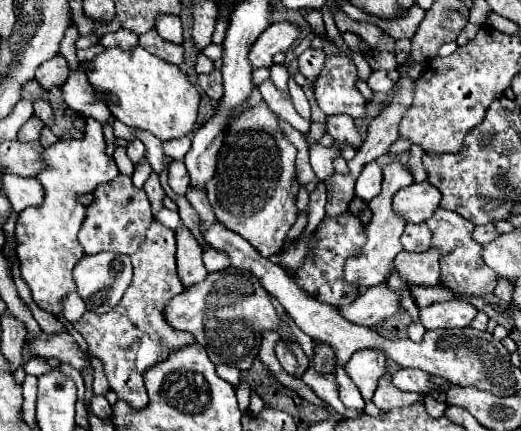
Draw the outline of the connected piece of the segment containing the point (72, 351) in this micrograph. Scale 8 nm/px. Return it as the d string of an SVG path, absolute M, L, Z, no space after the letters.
M59 332L59 334L45 334L31 344L31 348L23 348L25 360L31 358L31 352L43 356L43 358L57 358L61 364L73 366L77 372L85 372L89 368L89 360L83 356L81 348L77 346L75 338L69 332Z

